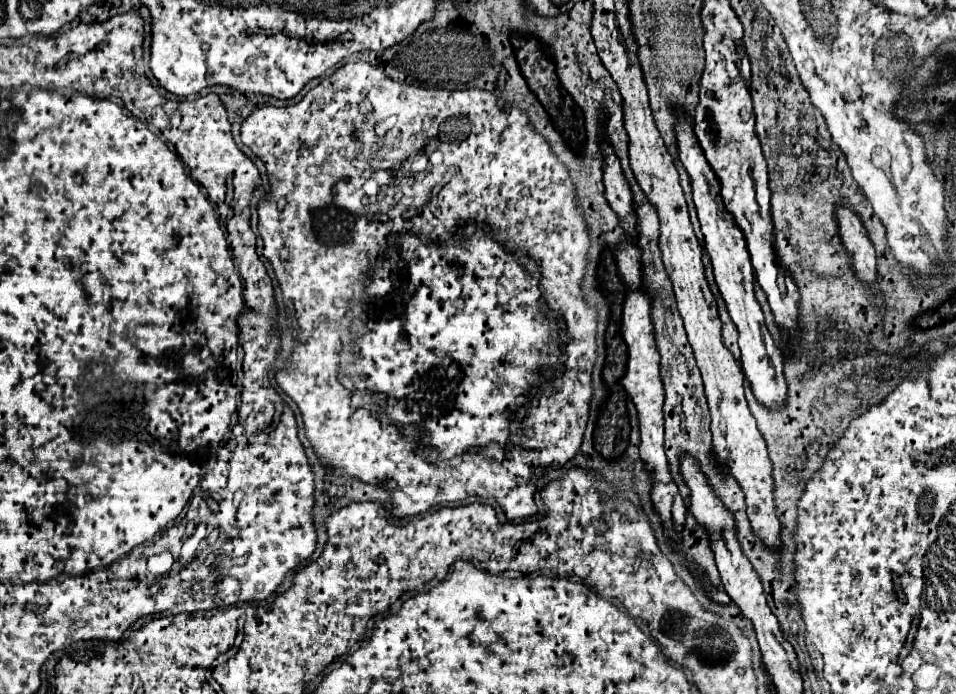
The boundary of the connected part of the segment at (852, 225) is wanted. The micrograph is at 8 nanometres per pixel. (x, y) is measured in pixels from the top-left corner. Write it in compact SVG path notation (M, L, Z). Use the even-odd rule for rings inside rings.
M848 208L836 210L838 224L840 224L840 236L846 246L846 250L852 254L852 266L856 274L864 282L872 282L876 278L876 256L872 250L872 244L866 236L866 230L856 214Z

